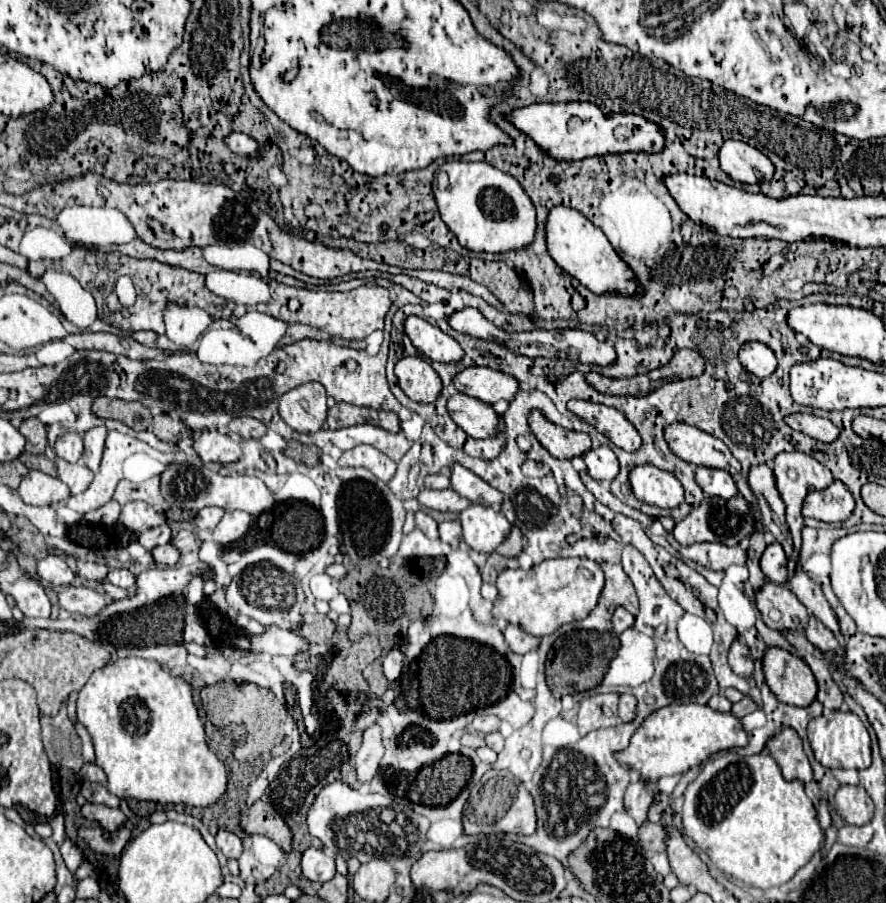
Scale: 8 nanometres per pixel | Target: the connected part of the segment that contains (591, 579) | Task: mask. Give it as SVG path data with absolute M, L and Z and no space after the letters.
M585 557L547 559L529 571L505 569L497 577L499 597L493 607L495 617L503 617L513 625L519 625L529 635L543 637L555 633L561 625L585 619L599 601L601 589L605 587L603 569Z

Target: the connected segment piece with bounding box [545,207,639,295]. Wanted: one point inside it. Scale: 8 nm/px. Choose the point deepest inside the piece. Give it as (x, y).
(577, 246)

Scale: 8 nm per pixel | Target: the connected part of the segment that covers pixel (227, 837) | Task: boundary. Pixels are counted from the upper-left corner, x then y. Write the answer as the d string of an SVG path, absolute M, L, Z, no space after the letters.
M219 829L219 833L215 835L215 841L217 841L217 847L219 851L227 857L227 859L239 859L241 851L243 851L243 843L241 839L231 833L231 831L225 831L225 829Z

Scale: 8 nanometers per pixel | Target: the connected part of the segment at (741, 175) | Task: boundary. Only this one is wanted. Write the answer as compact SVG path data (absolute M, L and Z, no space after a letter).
M725 141L719 149L721 169L735 183L763 183L773 177L773 163L755 147L743 141Z

